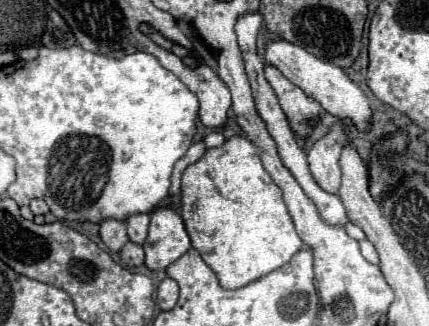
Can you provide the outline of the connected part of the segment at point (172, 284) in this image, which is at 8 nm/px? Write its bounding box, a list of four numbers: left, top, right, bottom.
[157,278,179,310]

